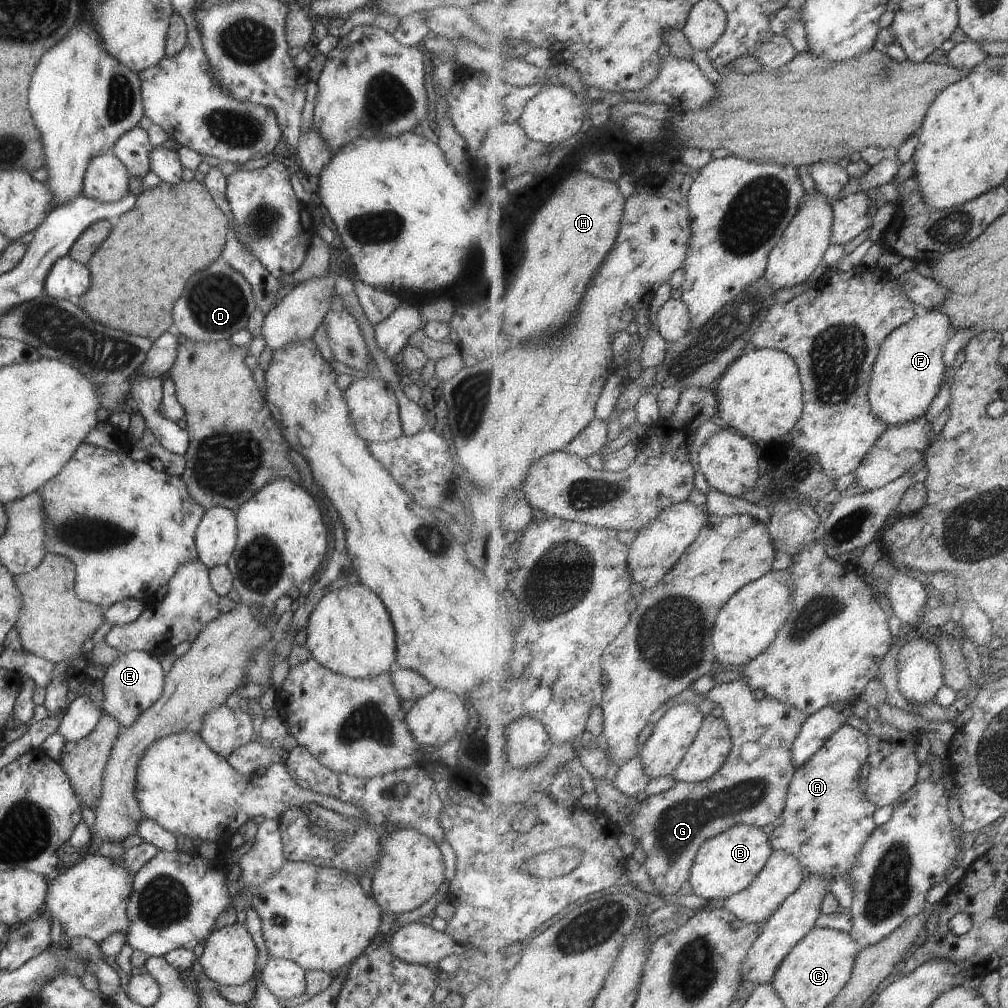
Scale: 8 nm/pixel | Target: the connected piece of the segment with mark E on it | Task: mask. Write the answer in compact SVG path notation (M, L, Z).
M146 651L119 653L102 678L102 713L112 717L121 729L133 724L133 720L149 708L161 694L164 672L156 658Z

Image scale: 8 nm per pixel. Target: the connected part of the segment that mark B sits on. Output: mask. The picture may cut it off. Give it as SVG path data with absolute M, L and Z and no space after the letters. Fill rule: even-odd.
M745 824L733 826L701 846L690 876L691 887L696 895L707 901L715 899L725 902L756 882L757 876L771 860L773 851L770 836L762 828Z

